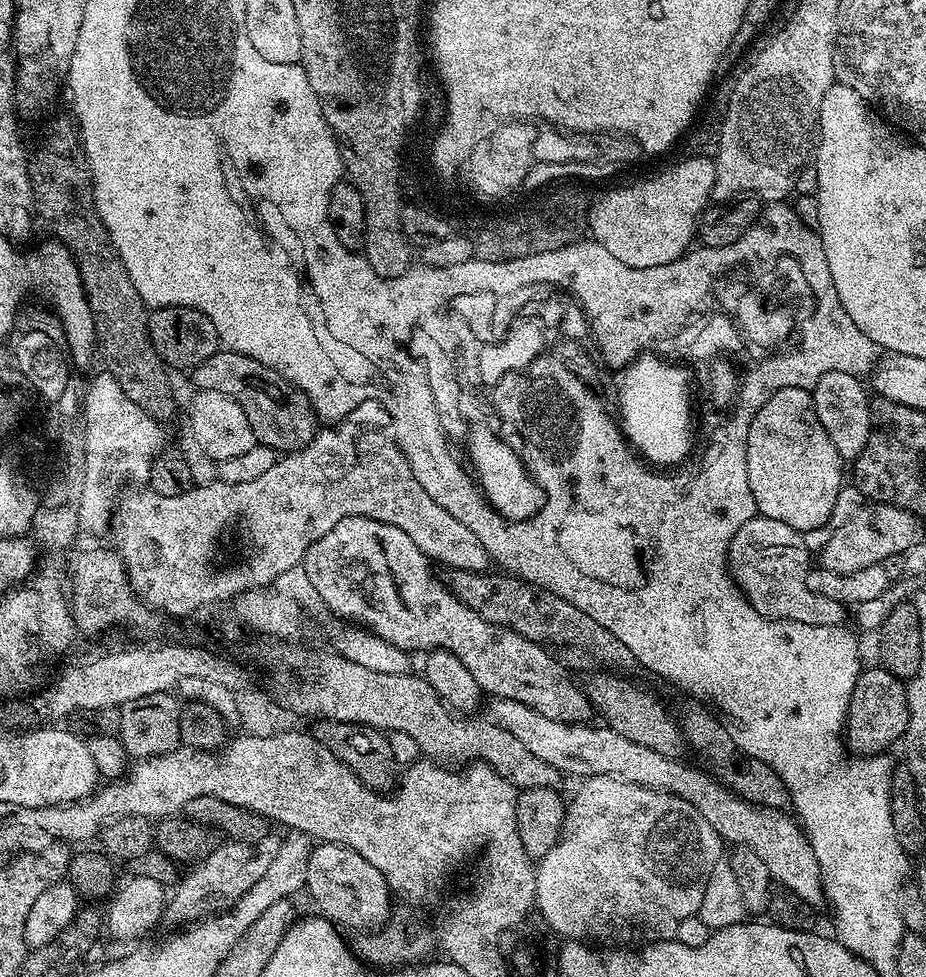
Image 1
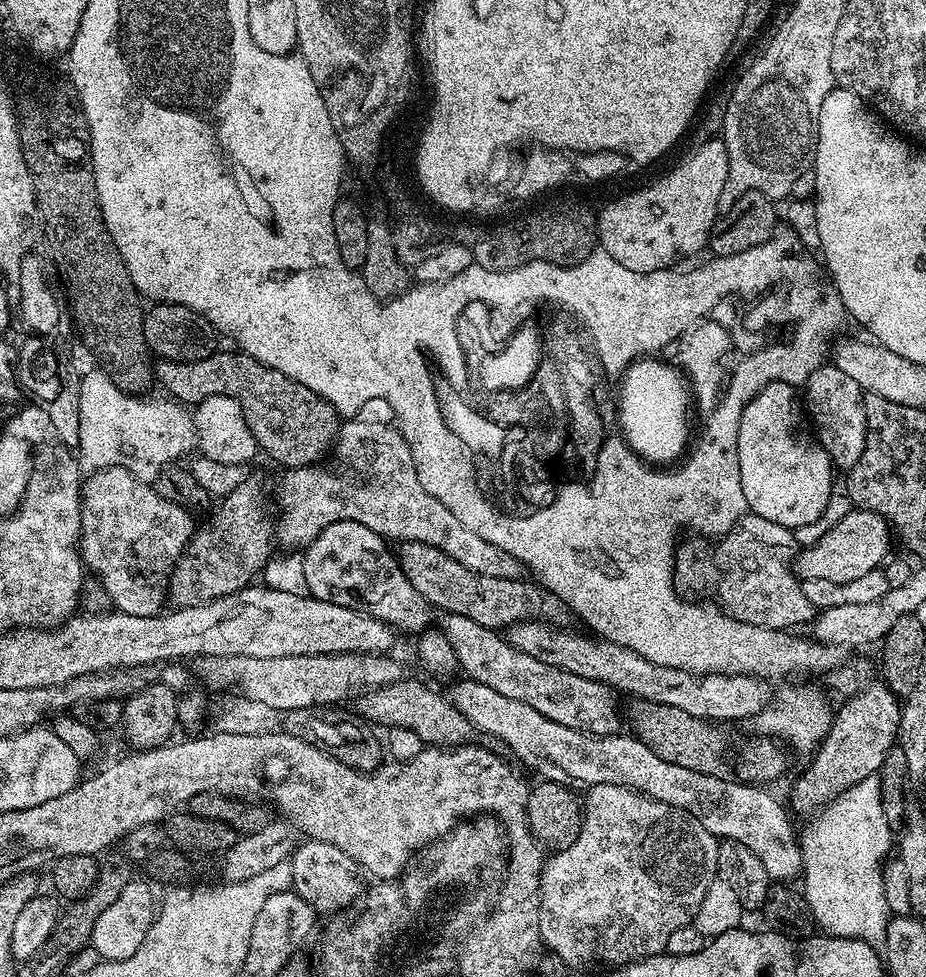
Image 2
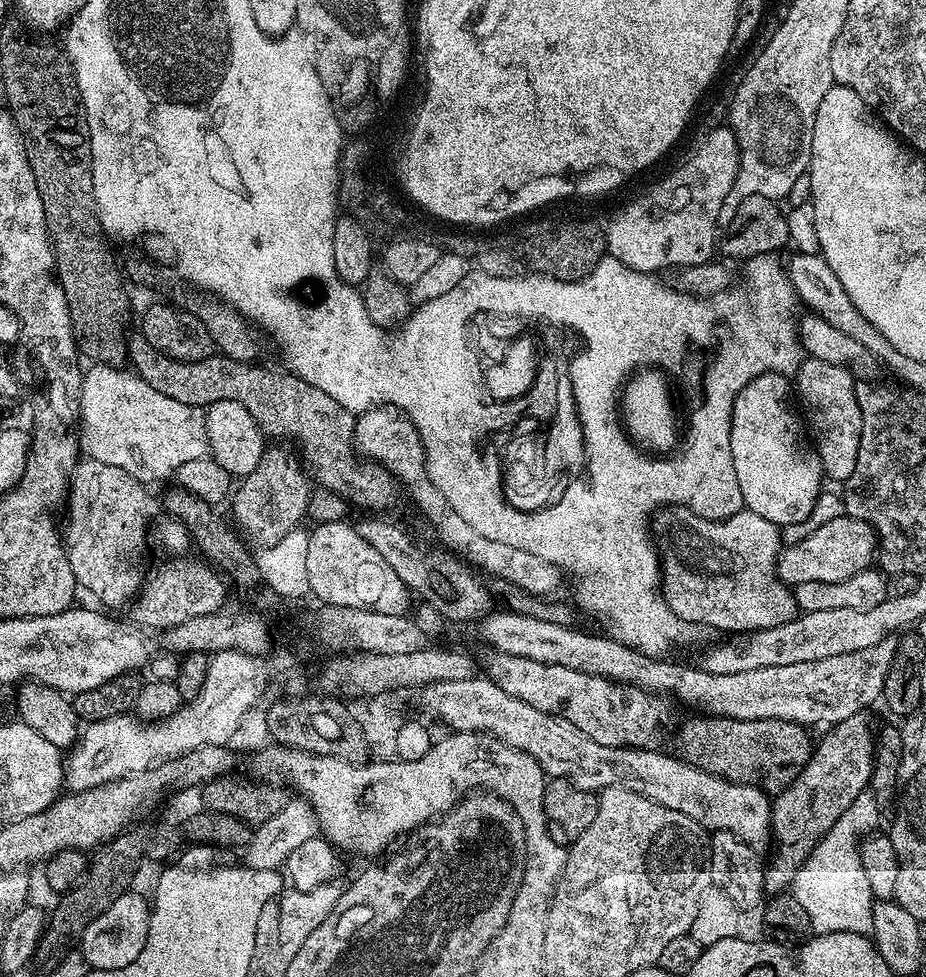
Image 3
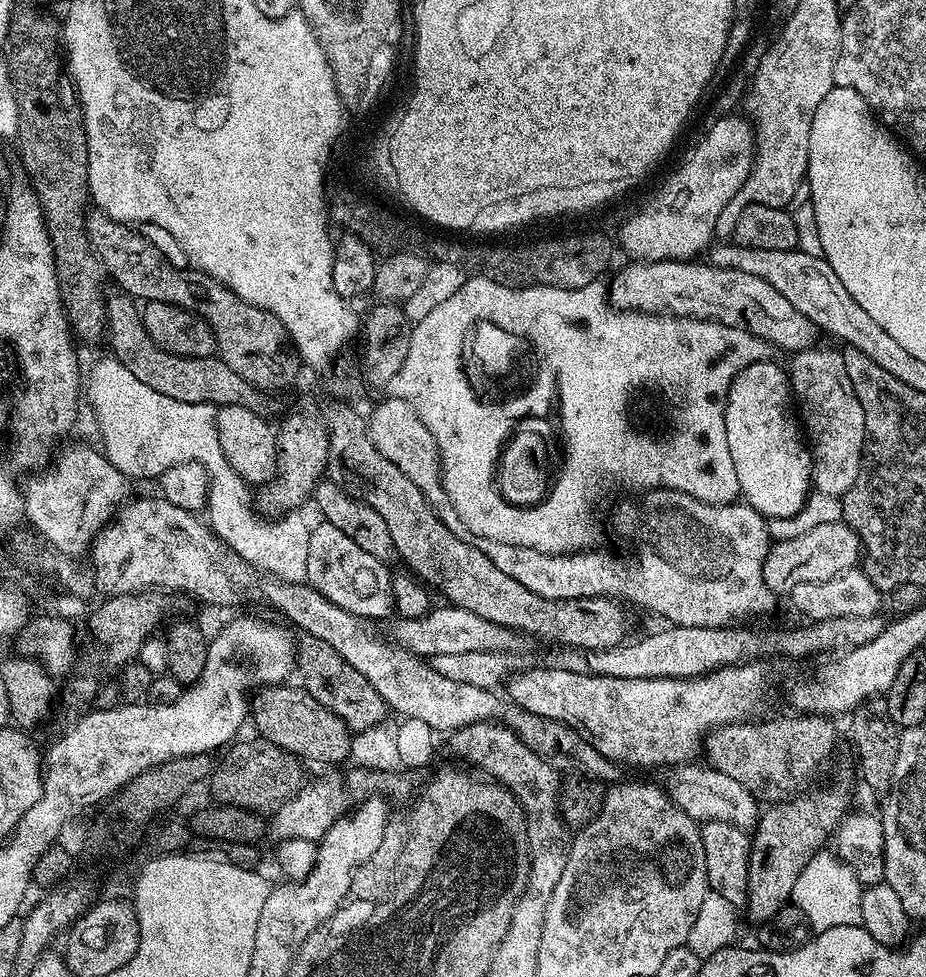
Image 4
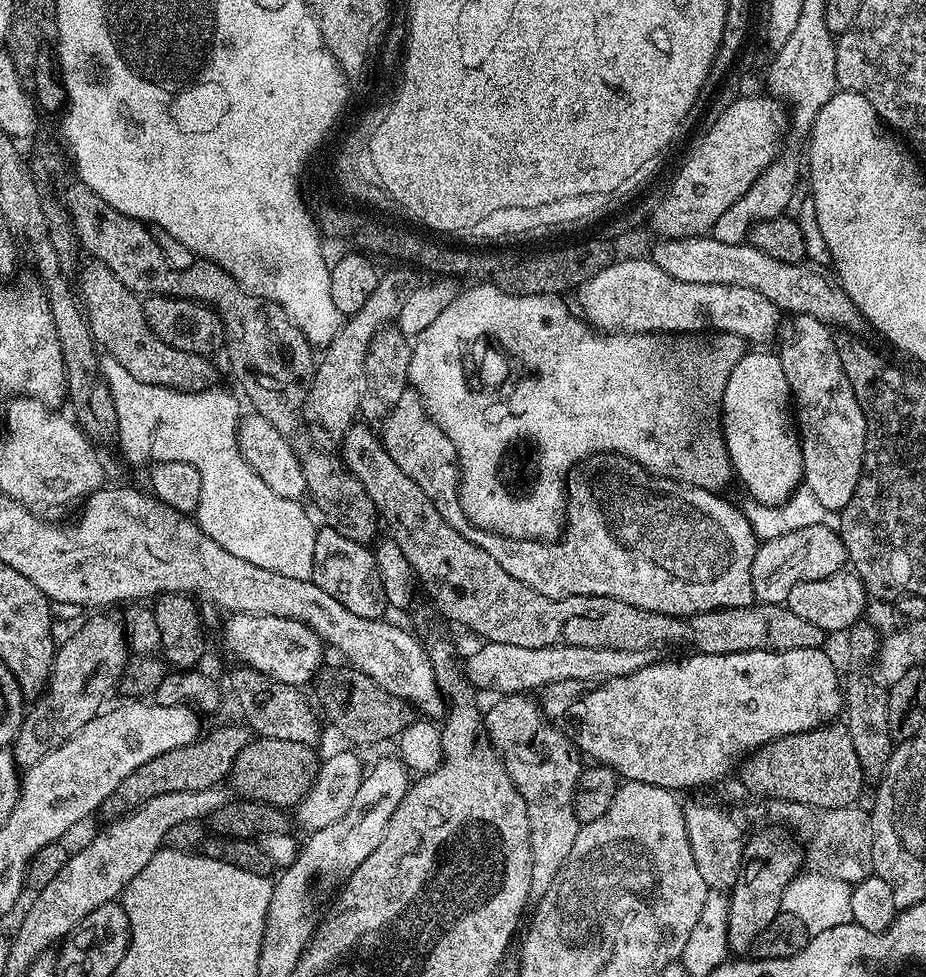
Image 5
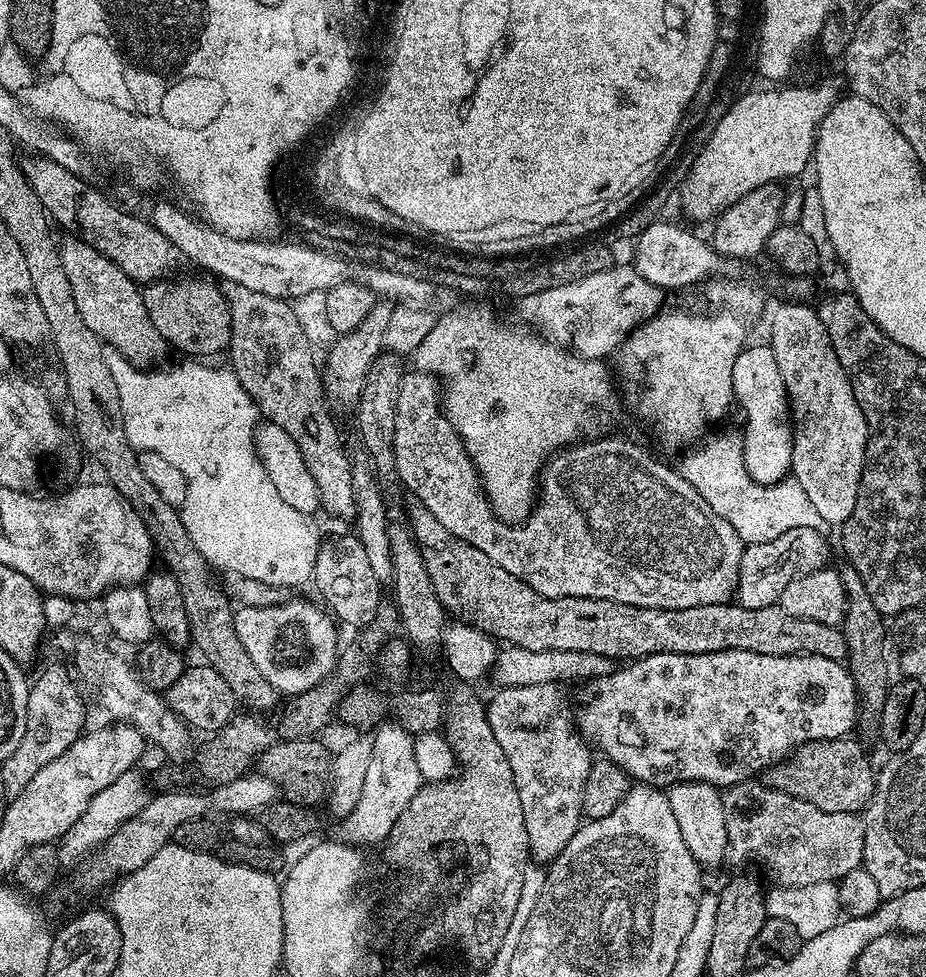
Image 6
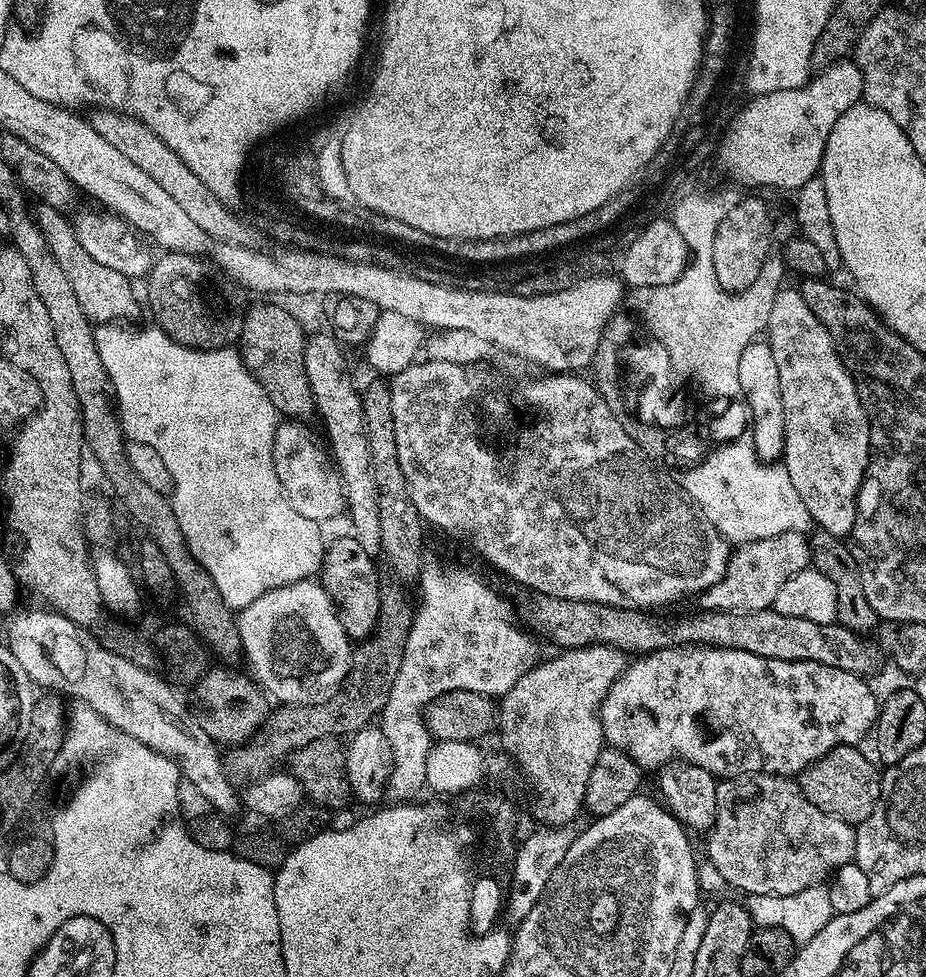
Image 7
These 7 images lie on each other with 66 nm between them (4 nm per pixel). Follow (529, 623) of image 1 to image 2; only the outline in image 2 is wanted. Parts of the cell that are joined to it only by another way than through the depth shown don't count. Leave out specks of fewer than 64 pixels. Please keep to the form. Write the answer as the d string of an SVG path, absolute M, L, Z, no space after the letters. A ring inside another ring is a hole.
M405 540L399 545L398 559L412 585L441 613L453 612L478 622L478 626L497 630L506 630L523 620L542 620L557 626L573 623L573 613L560 601L558 594L531 579L507 580L474 574L474 570L466 570L462 562L454 562L454 558L442 554L442 550L413 540Z

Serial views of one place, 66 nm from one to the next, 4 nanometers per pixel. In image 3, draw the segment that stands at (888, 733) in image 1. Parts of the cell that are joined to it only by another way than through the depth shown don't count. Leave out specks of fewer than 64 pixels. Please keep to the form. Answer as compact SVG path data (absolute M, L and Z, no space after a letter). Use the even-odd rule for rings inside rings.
M867 711L854 714L831 725L821 740L815 741L812 756L806 766L781 792L775 793L772 806L772 839L776 853L767 857L764 870L764 890L768 894L789 891L806 858L818 842L850 810L854 798L865 795L872 782L872 767L876 761L874 728Z

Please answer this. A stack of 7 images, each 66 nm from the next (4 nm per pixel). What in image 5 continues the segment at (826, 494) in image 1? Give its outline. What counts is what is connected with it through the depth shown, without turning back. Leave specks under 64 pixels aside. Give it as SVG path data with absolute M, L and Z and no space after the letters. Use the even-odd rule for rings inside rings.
M745 351L744 357L732 367L726 378L722 399L722 435L728 447L728 457L732 459L732 471L737 481L744 483L749 497L756 498L760 488L764 491L763 503L781 504L789 500L801 487L804 479L804 463L800 449L800 434L794 419L792 391L786 382L786 374L782 371L782 362L775 351Z

